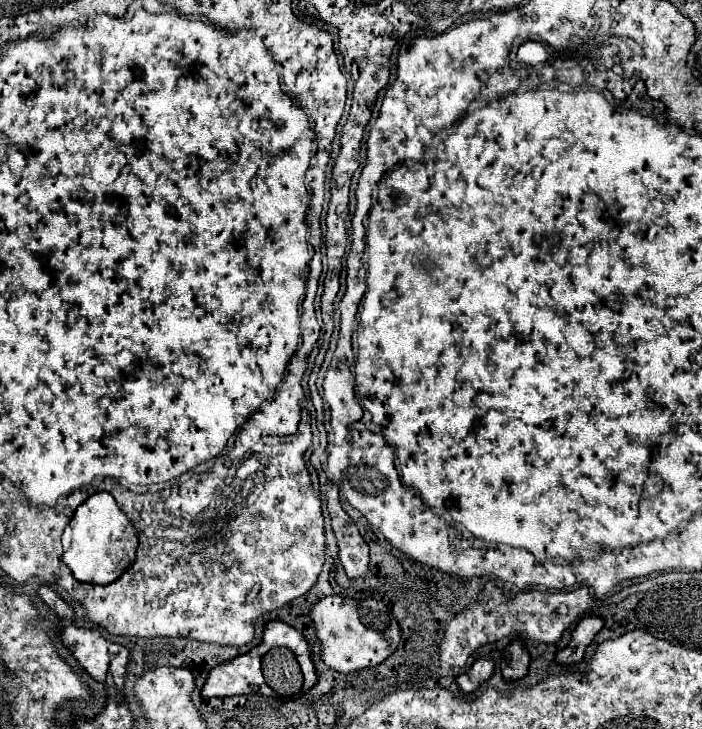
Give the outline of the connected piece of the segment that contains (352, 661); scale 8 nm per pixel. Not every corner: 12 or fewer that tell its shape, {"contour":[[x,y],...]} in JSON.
{"contour":[[328,595],[310,617],[340,673],[382,663],[400,627],[382,601]]}

